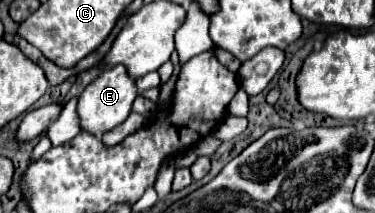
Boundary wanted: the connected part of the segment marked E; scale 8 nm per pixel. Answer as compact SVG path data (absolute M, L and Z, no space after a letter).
M114 65L114 67L104 69L80 95L78 115L80 115L82 131L88 131L92 135L102 135L102 133L114 129L116 125L124 123L126 117L130 115L130 109L132 109L132 103L136 97L138 97L136 79L132 79L128 75L128 69L124 65Z

